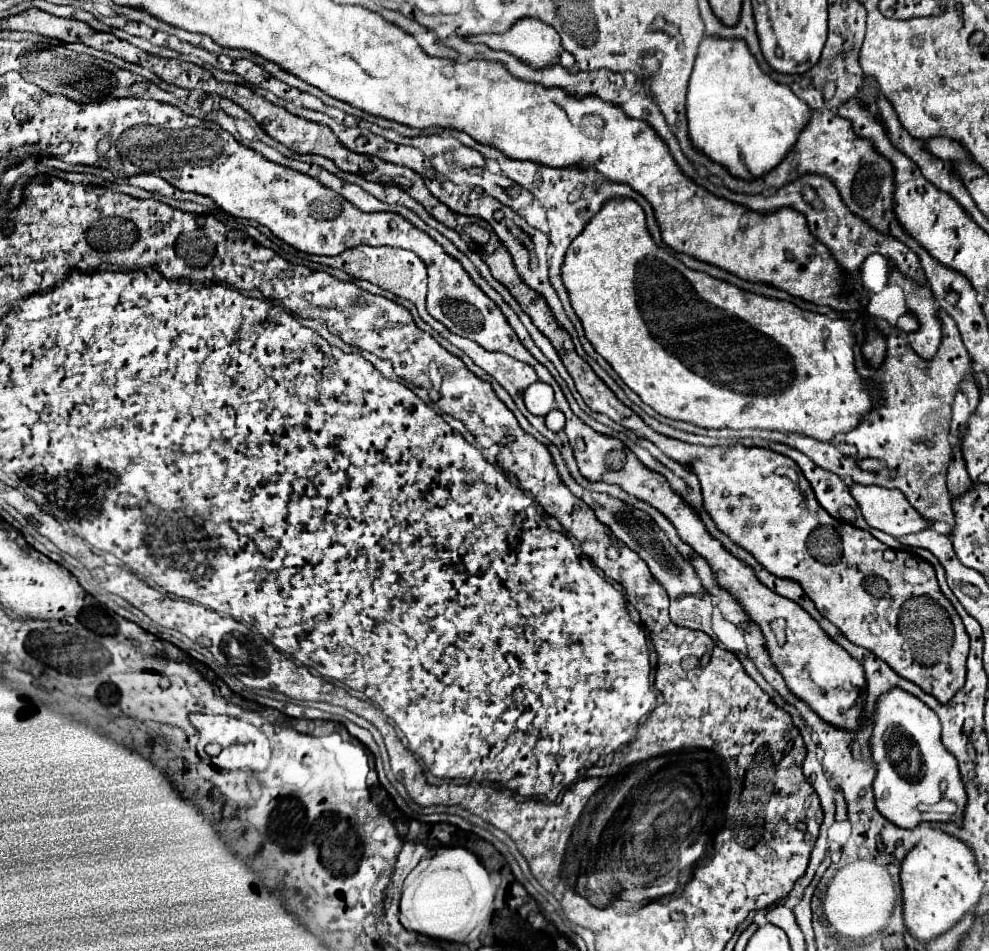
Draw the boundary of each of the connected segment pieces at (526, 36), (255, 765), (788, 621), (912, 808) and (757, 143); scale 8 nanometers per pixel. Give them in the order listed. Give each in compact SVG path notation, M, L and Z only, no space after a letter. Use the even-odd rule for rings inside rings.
M520 18L520 20L514 22L504 34L480 34L480 36L468 36L466 40L486 44L486 46L490 46L490 48L494 48L494 50L510 52L512 56L528 62L528 64L534 66L534 68L544 68L544 66L548 66L548 64L562 64L562 66L566 66L568 70L572 70L572 66L574 66L574 62L576 62L574 56L562 48L558 32L556 32L550 24L546 24L546 22L538 20L538 18Z
M190 714L190 722L196 728L200 740L198 740L198 754L202 758L202 762L212 764L216 768L250 768L250 770L264 770L268 766L270 760L270 746L268 746L268 738L264 732L260 732L256 726L242 722L238 718L232 716L210 716L210 714ZM216 742L222 746L222 752L212 758L204 752L204 746Z
M554 384L554 392L556 392L556 406L566 416L564 432L570 440L570 448L574 452L574 460L578 464L580 474L590 482L616 484L630 496L636 496L638 500L648 502L658 512L662 512L678 530L680 540L686 542L696 554L700 554L708 562L708 566L712 568L716 576L718 586L728 590L728 594L732 594L742 604L746 616L754 624L760 626L768 656L772 664L776 666L776 670L782 674L788 690L796 698L806 702L822 720L834 726L840 726L840 728L850 728L850 730L856 728L858 720L862 718L860 700L864 702L864 686L866 686L862 666L844 648L840 648L832 638L828 638L824 630L818 626L818 622L802 606L766 588L756 578L750 566L746 566L744 562L734 558L730 552L726 552L720 546L720 542L708 534L698 514L688 504L684 504L678 494L670 490L668 482L660 474L642 466L636 460L636 456L628 448L624 448L620 440L594 432L578 416L574 416L558 384Z
M896 686L880 694L872 716L872 734L868 746L870 746L870 756L876 764L876 778L872 782L872 788L874 788L876 808L882 816L886 816L890 822L894 822L900 828L914 828L924 820L928 822L962 820L966 792L962 786L958 764L956 758L940 742L938 716L926 704L922 704L922 700L906 694ZM942 798L958 806L958 812L954 816L938 816L938 814L932 816L926 812L918 812L920 802L932 804Z
M706 36L700 44L690 76L686 116L690 138L698 150L702 150L714 162L726 166L734 176L758 178L772 170L778 164L778 160L782 160L794 146L800 130L810 118L810 108L808 104L798 100L798 96L794 96L794 92L790 92L786 84L770 80L770 76L766 76L760 70L744 40Z

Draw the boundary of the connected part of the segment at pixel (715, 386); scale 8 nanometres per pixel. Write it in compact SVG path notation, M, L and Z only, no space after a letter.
M614 198L602 206L598 216L594 216L582 234L578 234L564 258L562 266L562 280L564 286L570 294L570 302L574 312L578 314L586 338L594 346L594 350L616 370L616 374L624 380L624 384L634 390L644 404L654 408L658 414L672 418L672 420L682 420L690 422L702 428L732 428L732 430L744 430L744 428L768 428L776 432L798 432L804 436L810 436L818 442L830 442L838 434L846 434L854 428L858 428L860 420L870 416L874 410L874 404L878 400L878 386L870 380L864 380L854 366L854 322L846 318L830 320L830 316L822 316L818 312L802 310L792 302L776 300L776 298L766 298L758 296L754 292L740 290L738 286L718 280L706 272L690 270L686 268L680 260L676 260L672 254L656 246L654 238L648 232L646 226L646 216L644 210L630 198Z

